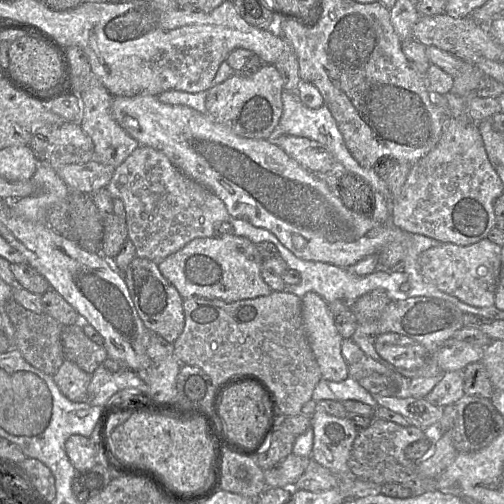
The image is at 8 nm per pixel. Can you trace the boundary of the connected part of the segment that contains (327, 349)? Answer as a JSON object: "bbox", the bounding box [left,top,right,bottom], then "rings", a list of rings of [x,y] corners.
{"bbox":[302,292,349,382],"rings":[[[315,292],[302,298],[302,319],[306,337],[319,365],[322,379],[342,382],[349,376],[348,364],[341,353],[343,338],[327,302]]]}

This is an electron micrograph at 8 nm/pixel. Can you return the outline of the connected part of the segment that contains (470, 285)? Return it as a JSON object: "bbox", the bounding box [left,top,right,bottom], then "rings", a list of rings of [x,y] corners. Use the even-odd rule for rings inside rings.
{"bbox":[418,238,501,307],"rings":[[[487,238],[469,246],[442,242],[423,251],[418,264],[422,276],[442,292],[474,307],[495,305],[501,271],[501,247]]]}

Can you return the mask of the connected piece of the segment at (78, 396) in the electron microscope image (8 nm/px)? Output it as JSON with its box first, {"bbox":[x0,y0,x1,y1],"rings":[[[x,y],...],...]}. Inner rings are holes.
{"bbox":[52,359,91,403],"rings":[[[65,359],[52,377],[61,393],[69,400],[76,403],[86,402],[91,374],[80,369],[74,362]]]}

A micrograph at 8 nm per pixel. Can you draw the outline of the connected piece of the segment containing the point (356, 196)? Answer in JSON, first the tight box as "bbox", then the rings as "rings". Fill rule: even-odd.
{"bbox":[337,174,375,216],"rings":[[[344,174],[339,181],[337,193],[346,207],[360,214],[372,216],[375,209],[374,192],[360,177]]]}

